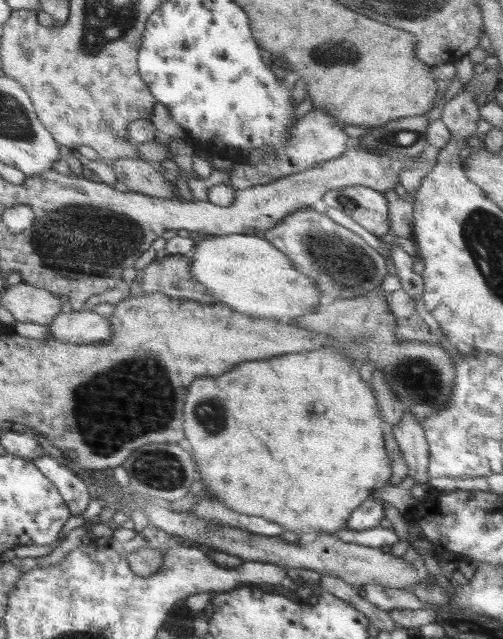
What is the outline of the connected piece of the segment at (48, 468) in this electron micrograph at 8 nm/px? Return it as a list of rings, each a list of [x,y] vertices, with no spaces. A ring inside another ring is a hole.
[[[42,455],[31,461],[55,485],[72,516],[82,514],[87,509],[90,499],[89,492],[85,482],[78,475],[49,455]]]

